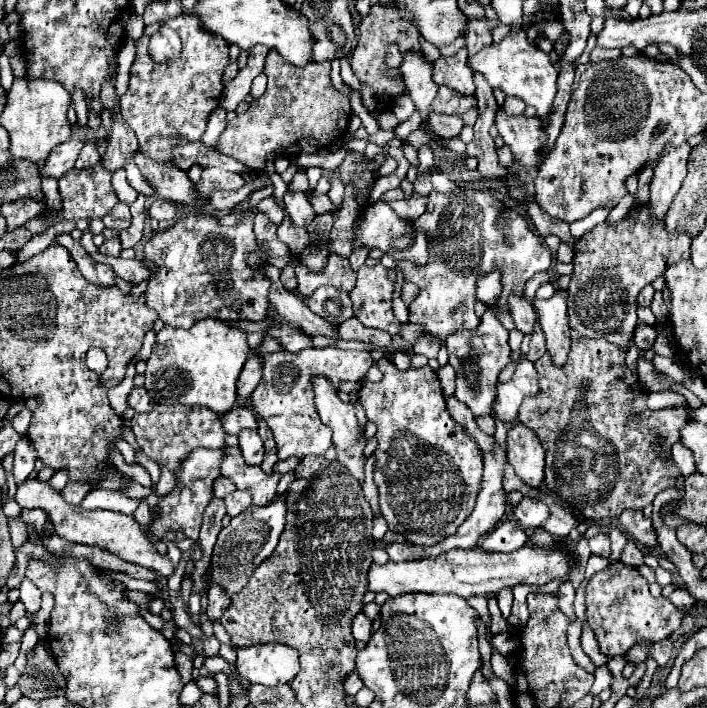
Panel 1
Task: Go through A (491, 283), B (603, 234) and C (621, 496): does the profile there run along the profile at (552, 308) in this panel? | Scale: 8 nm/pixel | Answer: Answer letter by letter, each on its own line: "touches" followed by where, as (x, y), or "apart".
A: apart
B: touches (567, 309)
C: touches (566, 356)

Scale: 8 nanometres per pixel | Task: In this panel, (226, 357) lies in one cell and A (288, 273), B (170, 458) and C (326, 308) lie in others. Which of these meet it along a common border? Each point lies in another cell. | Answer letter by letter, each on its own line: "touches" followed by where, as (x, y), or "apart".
A: apart
B: touches (190, 405)
C: apart

